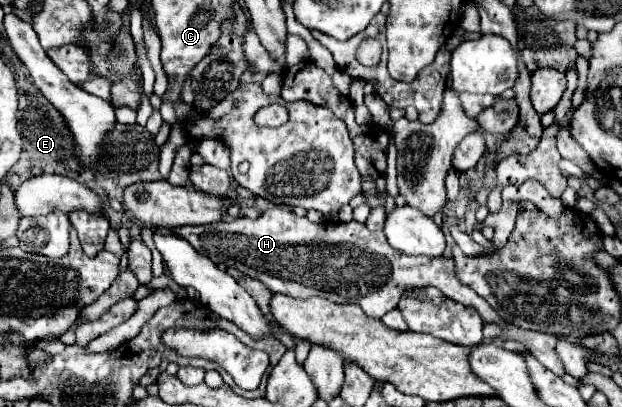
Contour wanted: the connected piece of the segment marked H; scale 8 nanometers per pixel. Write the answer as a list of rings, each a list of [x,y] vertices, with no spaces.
[[[288,207],[268,209],[260,219],[252,221],[238,217],[236,221],[220,221],[210,225],[188,225],[178,227],[176,235],[184,235],[200,255],[212,259],[214,263],[224,263],[234,267],[248,277],[262,281],[272,293],[284,293],[298,299],[308,297],[326,297],[334,303],[356,303],[364,309],[368,317],[380,319],[384,313],[392,311],[402,293],[412,287],[438,287],[446,297],[474,307],[484,323],[498,323],[504,331],[502,337],[520,341],[528,347],[534,357],[552,373],[566,375],[564,365],[556,355],[556,337],[522,331],[512,323],[502,321],[496,311],[472,291],[468,285],[456,279],[454,257],[436,257],[428,259],[424,255],[404,255],[390,247],[382,231],[370,231],[364,223],[312,223],[306,217],[296,217]]]

